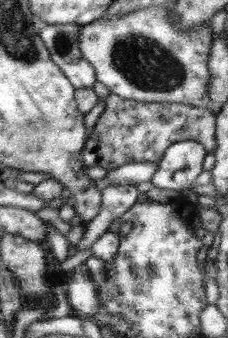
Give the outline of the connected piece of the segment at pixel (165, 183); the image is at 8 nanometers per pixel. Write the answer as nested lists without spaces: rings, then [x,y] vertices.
[[[194,140],[174,142],[159,160],[159,169],[151,183],[159,189],[186,191],[204,170],[203,158],[208,154],[203,144]]]

